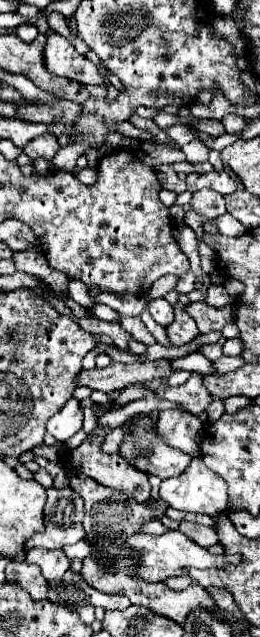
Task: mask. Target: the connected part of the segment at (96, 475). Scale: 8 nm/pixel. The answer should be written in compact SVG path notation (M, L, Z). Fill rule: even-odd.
M97 429L95 433L97 433L97 435L93 435L93 437L89 435L77 449L73 449L73 451L69 453L69 463L71 463L75 469L79 469L81 473L85 473L87 477L95 479L97 483L101 483L101 485L105 485L105 487L111 487L111 489L117 489L117 491L123 491L129 499L135 499L135 501L139 501L139 503L145 503L145 501L149 499L149 491L151 491L151 485L149 485L149 481L147 481L147 475L141 473L141 471L137 471L137 469L133 469L133 467L129 467L129 463L125 463L125 459L123 459L121 455L117 455L117 453L105 455L105 453L101 451L101 443L103 443L105 431Z

